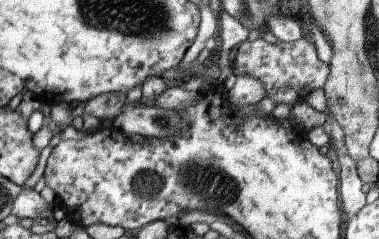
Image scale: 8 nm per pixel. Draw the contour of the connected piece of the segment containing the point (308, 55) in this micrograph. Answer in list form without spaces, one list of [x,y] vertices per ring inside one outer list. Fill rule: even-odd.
[[[263,38],[253,42],[244,41],[236,55],[233,64],[234,74],[250,74],[264,83],[265,97],[271,98],[276,104],[306,100],[310,92],[323,87],[328,76],[328,63],[320,62],[316,56],[316,48],[308,39],[298,39],[294,42],[278,42],[276,45],[268,43]]]

